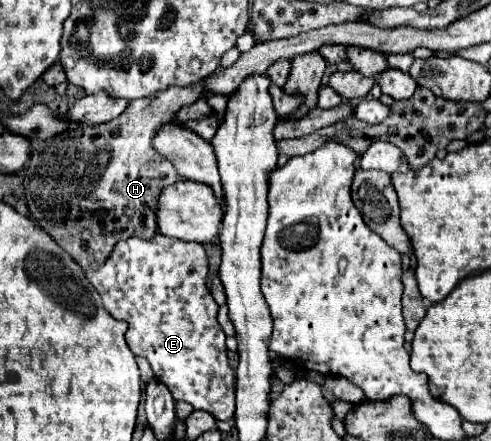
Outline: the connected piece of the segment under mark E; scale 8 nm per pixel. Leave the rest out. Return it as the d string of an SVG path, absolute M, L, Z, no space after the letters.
M155 236L155 240L127 238L115 244L111 256L99 268L85 270L87 280L99 292L107 312L115 320L129 324L125 340L133 354L149 360L155 378L161 380L173 394L175 400L189 402L195 410L205 410L217 420L231 420L235 414L235 388L233 368L227 360L225 334L217 324L217 304L207 290L207 254L197 242L171 240Z

